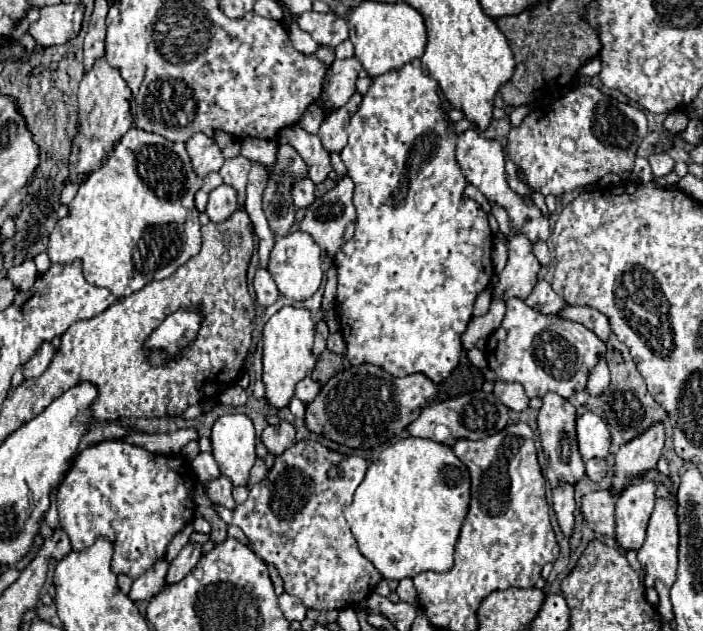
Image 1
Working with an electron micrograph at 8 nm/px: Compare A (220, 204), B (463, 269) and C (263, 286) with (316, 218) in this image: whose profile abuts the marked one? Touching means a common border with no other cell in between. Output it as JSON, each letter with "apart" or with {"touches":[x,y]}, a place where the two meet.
{"A":"apart","B":{"touches":[355,217]},"C":"apart"}

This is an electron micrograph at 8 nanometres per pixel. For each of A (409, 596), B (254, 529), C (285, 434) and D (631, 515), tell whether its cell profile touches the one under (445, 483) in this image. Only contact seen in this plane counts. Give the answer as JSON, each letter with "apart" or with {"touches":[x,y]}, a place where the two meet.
{"A":{"touches":[405,577]},"B":{"touches":[350,528]},"C":"apart","D":"apart"}

